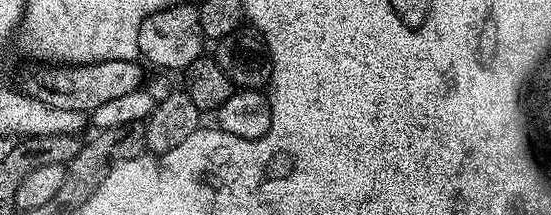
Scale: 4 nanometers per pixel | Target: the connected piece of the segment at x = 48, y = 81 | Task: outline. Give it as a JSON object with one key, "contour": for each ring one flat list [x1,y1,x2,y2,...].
{"contour":[[110,59,101,61,101,64,103,67,97,67,94,63,80,63,83,71,55,71,51,65,44,66,39,69,39,87,35,87,35,94,31,97,41,102,47,99,45,105,55,103,53,109,93,113,101,105,105,105,105,101,126,97,128,93,140,90,144,86,142,62]]}

